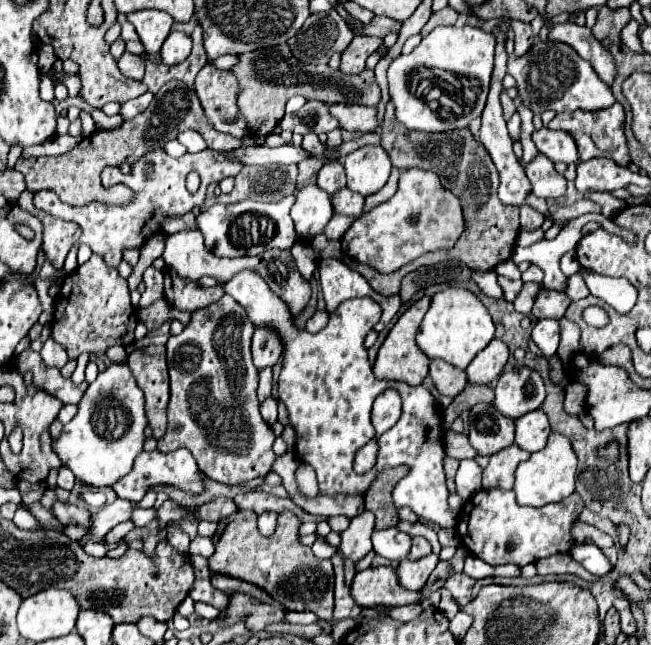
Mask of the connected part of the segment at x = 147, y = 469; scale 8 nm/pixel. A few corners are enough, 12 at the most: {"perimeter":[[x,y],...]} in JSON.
{"perimeter":[[186,448],[138,454],[112,486],[134,504],[130,520],[145,526],[155,508],[138,502],[156,484],[204,492],[204,474]]}

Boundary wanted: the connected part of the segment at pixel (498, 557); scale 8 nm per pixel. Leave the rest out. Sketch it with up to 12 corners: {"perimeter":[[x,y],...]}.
{"perimeter":[[480,490],[460,510],[466,550],[490,566],[576,546],[574,492],[544,508]]}

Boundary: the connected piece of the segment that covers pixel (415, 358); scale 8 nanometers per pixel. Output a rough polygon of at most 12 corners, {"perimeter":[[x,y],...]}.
{"perimeter":[[422,296],[378,350],[376,378],[410,386],[428,376],[430,358],[416,332],[430,306]]}

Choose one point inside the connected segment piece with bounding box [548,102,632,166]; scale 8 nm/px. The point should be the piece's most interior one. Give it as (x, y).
(601, 133)

